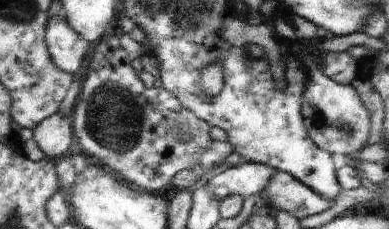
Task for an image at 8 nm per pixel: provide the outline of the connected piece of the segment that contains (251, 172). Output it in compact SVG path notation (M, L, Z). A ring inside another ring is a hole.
M244 162L211 177L206 187L217 199L222 200L229 195L246 198L265 191L273 173L275 169L269 165Z

